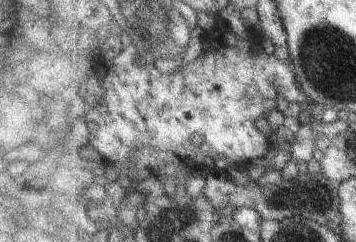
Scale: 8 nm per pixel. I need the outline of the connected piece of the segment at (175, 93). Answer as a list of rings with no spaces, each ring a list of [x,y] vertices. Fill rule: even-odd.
[[[119,30],[122,37],[123,50],[110,63],[105,65],[105,77],[108,79],[108,93],[105,93],[103,100],[96,104],[87,115],[91,127],[91,145],[95,155],[104,157],[115,169],[120,170],[116,183],[122,185],[128,193],[134,193],[134,183],[138,181],[132,178],[134,172],[145,170],[139,167],[137,159],[131,159],[130,151],[138,150],[141,147],[150,147],[156,151],[173,151],[186,164],[196,168],[204,169],[211,174],[228,175],[235,167],[248,165],[251,161],[264,158],[271,147],[272,141],[268,135],[258,130],[258,121],[268,117],[272,109],[277,109],[278,101],[276,95],[281,90],[284,98],[292,103],[298,103],[303,109],[309,109],[312,101],[307,93],[301,88],[292,61],[284,63],[275,54],[269,55],[266,52],[257,53],[252,45],[244,39],[238,39],[232,31],[222,31],[217,34],[215,31],[208,34],[209,42],[214,41],[213,35],[219,35],[218,47],[211,46],[204,51],[186,68],[175,74],[167,74],[160,71],[156,62],[154,51],[137,51],[133,43],[135,35],[128,30]],[[141,56],[145,64],[135,60]]]

